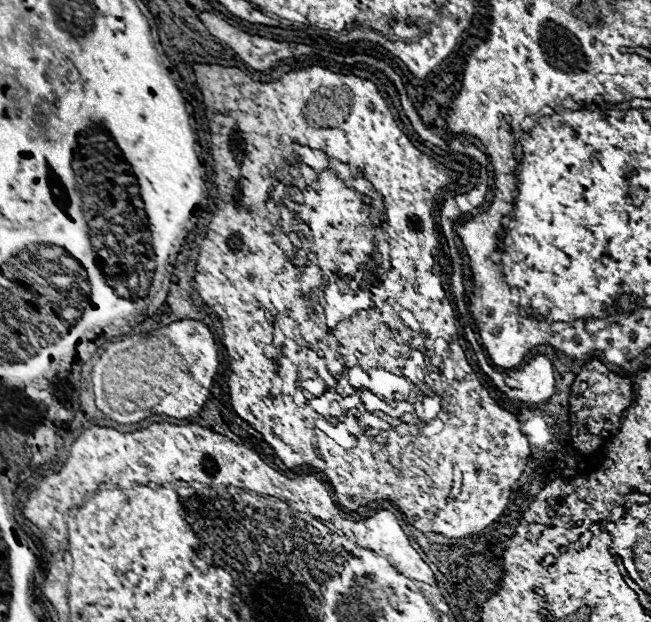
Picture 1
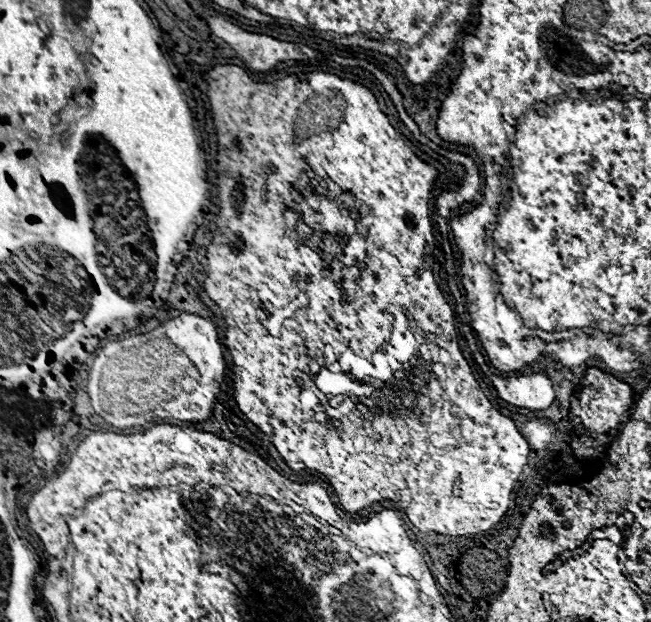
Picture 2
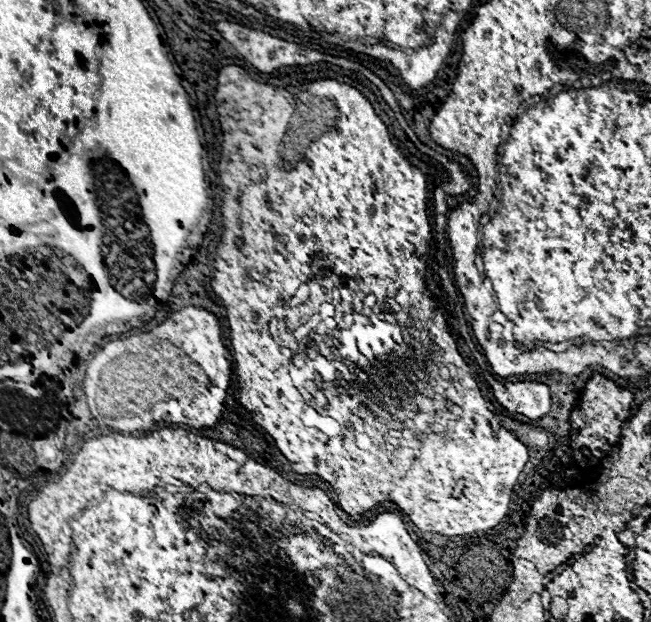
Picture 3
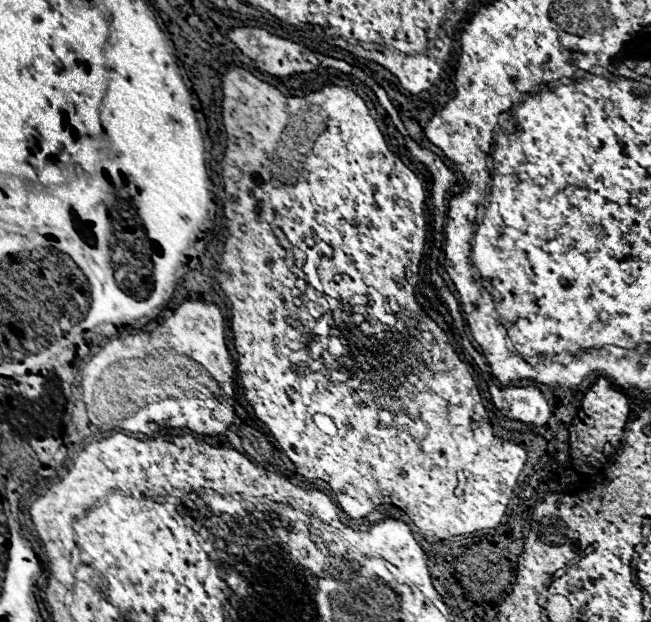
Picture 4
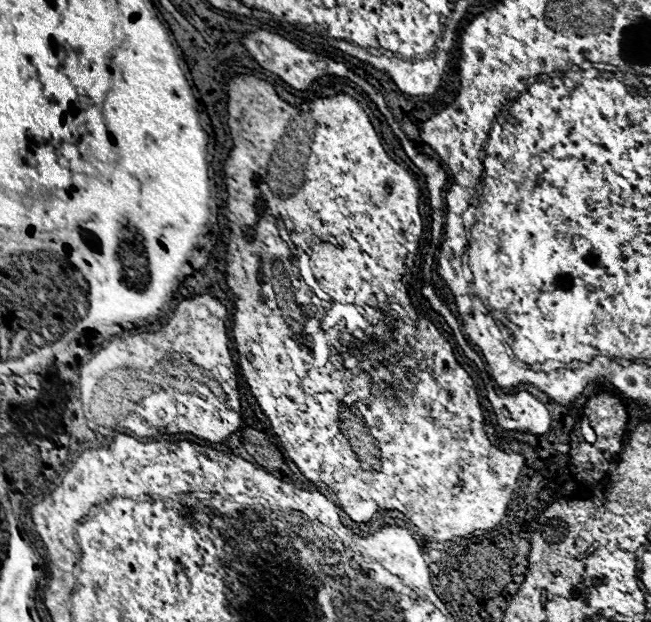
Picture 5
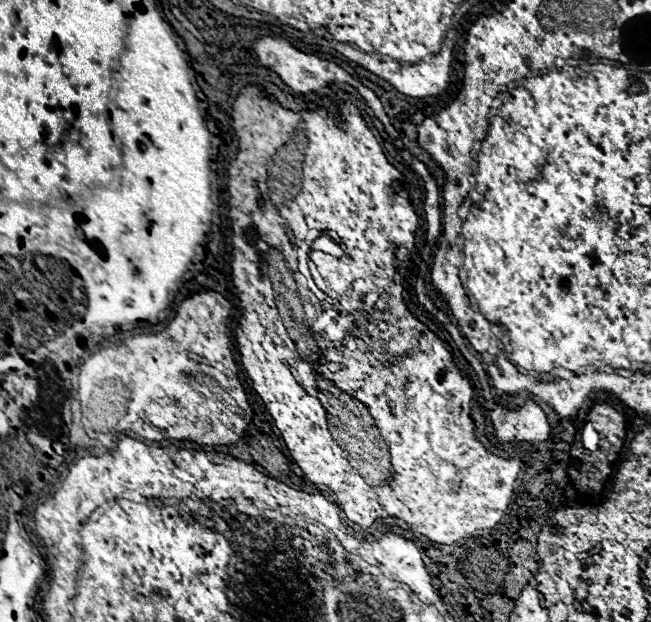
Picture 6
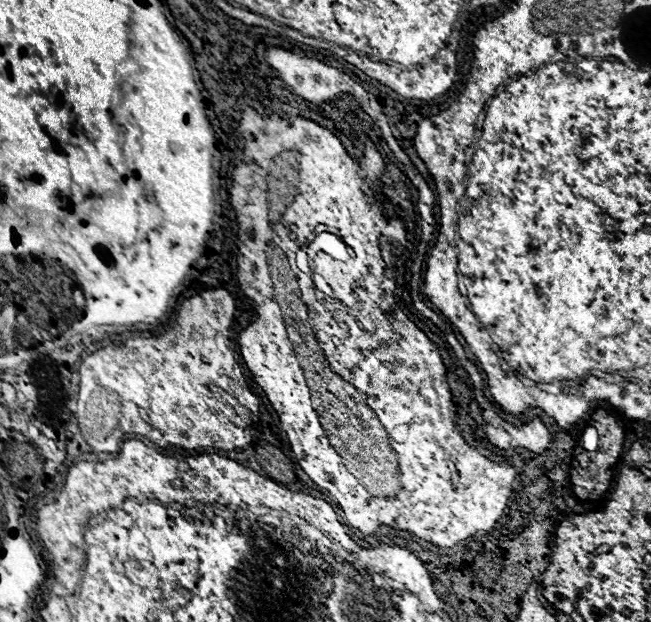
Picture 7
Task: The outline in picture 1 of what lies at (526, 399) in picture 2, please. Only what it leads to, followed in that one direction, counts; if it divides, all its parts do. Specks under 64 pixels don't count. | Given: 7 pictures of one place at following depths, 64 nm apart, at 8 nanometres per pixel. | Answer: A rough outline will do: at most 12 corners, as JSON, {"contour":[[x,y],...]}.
{"contour":[[472,348],[478,366],[510,400],[546,404],[554,394],[548,356],[534,356],[522,376],[494,372],[488,356]]}

